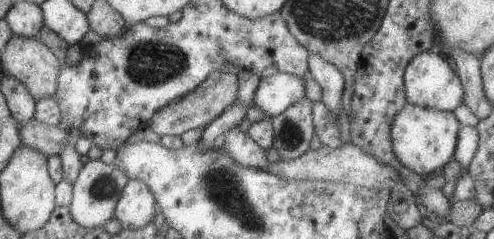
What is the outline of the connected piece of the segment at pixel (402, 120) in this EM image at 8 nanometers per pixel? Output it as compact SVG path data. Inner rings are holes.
M408 103L395 116L391 125L391 142L395 157L403 167L428 178L453 159L461 127L462 125L451 111L435 110Z

